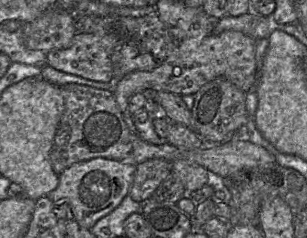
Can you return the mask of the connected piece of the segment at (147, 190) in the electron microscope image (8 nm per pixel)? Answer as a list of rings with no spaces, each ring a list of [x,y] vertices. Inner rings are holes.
[[[150,159],[136,165],[129,196],[137,202],[147,201],[172,172],[172,163],[165,159]]]

